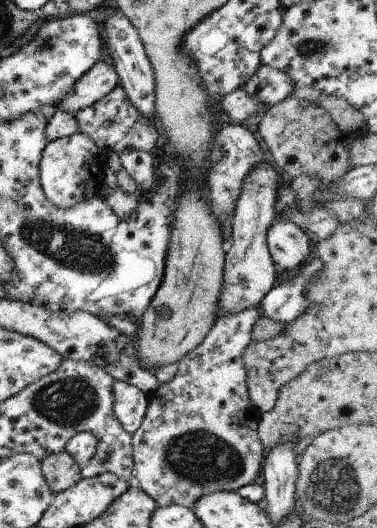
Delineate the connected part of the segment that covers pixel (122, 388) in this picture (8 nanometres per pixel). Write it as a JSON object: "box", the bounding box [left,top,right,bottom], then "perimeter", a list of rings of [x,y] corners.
{"box":[111,380,148,435],"perimeter":[[[115,380],[111,387],[114,396],[115,416],[121,426],[132,435],[143,422],[148,404],[147,395],[123,380]]]}

